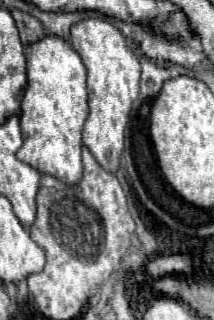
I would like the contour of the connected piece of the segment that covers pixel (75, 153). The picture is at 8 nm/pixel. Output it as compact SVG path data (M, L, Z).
M43 35L39 41L27 45L25 57L27 89L19 115L23 145L17 157L39 173L53 175L65 183L77 183L83 173L81 129L87 119L87 69L73 45L59 35Z

